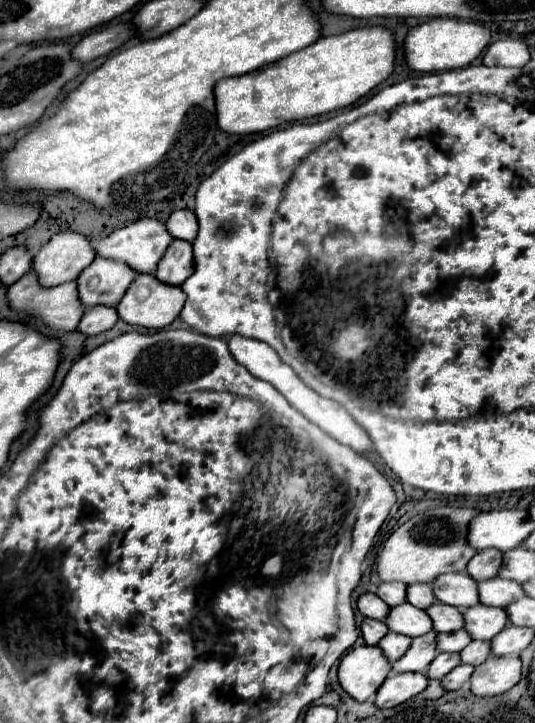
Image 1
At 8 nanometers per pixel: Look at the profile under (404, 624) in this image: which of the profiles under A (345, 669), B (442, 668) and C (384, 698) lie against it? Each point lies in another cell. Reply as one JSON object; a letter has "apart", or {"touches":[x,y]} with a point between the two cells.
{"A":"apart","B":"apart","C":"apart"}

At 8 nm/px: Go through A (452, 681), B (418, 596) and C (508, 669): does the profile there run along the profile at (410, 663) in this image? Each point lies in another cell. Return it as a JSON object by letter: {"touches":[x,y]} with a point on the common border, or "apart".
{"A":"apart","B":"apart","C":"apart"}

